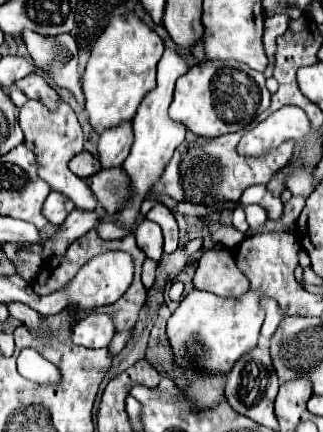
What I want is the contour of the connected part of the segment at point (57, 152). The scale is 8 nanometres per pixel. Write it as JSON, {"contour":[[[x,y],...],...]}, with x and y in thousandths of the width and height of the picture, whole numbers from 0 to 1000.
{"contour":[[[87,231],[68,250],[62,250],[62,296],[74,306],[74,333],[111,356],[111,375],[118,375],[118,403],[130,417],[149,421],[149,431],[161,440],[180,440],[192,449],[204,449],[235,481],[260,481],[260,486],[291,486],[297,481],[297,458],[285,454],[285,440],[272,435],[266,417],[241,412],[235,403],[217,398],[211,375],[254,352],[254,296],[235,278],[229,255],[186,231],[173,255],[149,255],[130,236],[118,231]]]}

